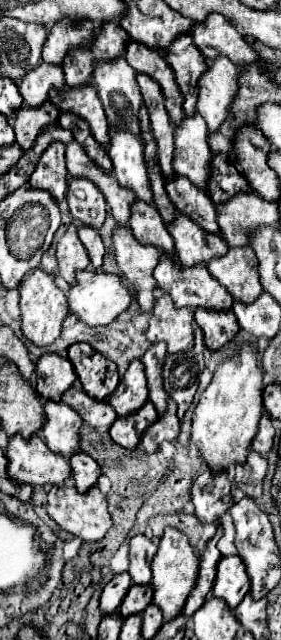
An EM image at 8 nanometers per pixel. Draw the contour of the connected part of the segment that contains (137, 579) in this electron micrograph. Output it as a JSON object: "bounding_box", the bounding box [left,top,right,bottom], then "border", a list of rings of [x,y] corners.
{"bounding_box":[128,535,156,585],"border":[[[136,535],[130,539],[130,567],[128,573],[134,585],[148,585],[152,581],[152,561],[156,555],[156,545],[144,535]]]}

